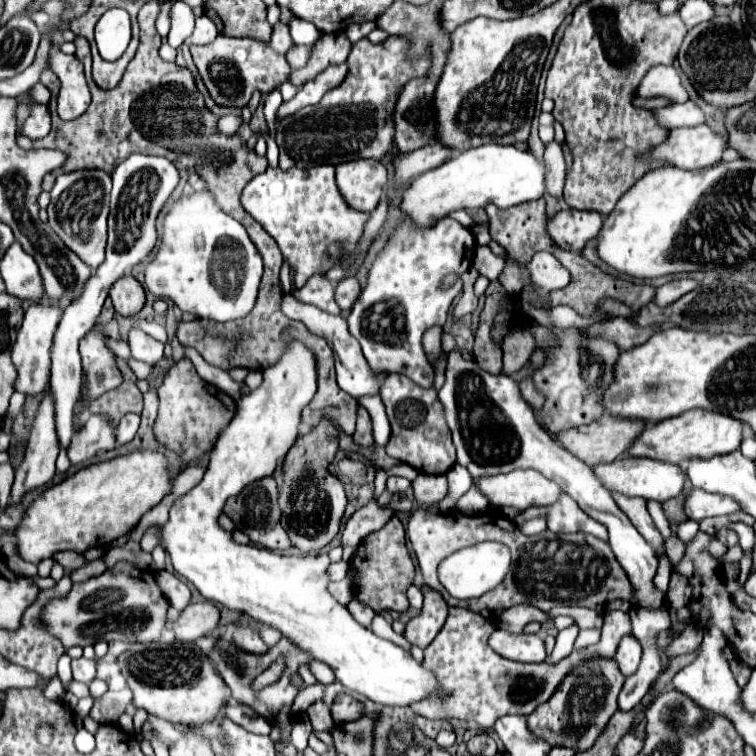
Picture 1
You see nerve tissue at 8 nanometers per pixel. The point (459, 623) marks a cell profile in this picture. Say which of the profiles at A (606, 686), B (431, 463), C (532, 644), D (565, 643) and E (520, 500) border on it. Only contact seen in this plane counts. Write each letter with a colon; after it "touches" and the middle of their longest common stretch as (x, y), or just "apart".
A: touches (564, 679)
B: apart
C: touches (508, 658)
D: touches (558, 659)
E: apart

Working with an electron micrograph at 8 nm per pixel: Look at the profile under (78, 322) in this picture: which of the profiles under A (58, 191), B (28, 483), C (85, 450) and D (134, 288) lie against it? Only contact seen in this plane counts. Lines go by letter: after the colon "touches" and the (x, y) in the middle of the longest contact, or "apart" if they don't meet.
A: touches (107, 223)
B: touches (53, 419)
C: touches (71, 439)
D: touches (116, 280)

